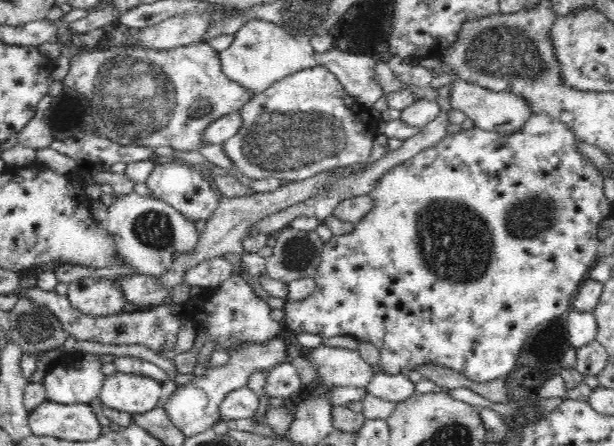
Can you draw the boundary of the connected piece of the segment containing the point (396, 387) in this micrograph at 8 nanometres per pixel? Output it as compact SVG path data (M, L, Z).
M378 372L374 380L368 384L367 392L382 401L398 404L411 398L414 395L414 389L415 385L407 375Z

